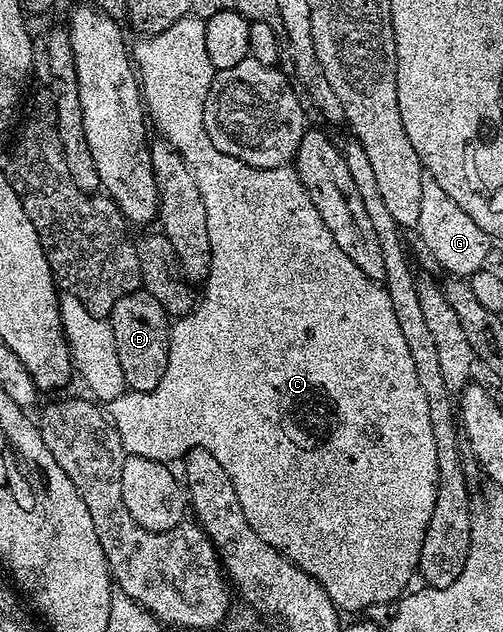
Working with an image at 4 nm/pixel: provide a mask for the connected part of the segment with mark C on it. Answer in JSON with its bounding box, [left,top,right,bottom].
[106,16,439,613]

